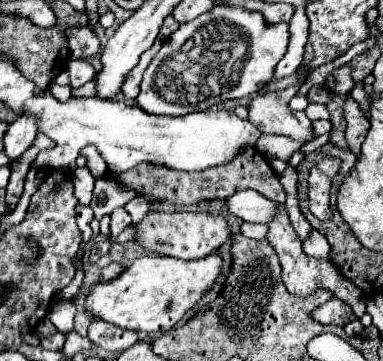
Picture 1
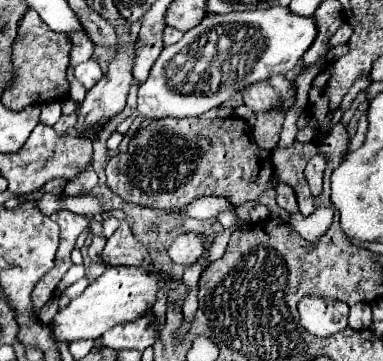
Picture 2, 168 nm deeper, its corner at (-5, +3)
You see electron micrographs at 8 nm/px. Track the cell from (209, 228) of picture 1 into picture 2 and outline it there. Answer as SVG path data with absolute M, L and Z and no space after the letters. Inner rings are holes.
M186 232L178 234L168 248L168 256L176 264L192 264L196 262L206 250L206 234L200 232Z

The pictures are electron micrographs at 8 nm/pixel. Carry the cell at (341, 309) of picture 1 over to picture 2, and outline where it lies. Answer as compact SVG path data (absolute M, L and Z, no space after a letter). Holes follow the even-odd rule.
M308 296L298 304L300 324L314 336L330 336L348 328L348 304Z

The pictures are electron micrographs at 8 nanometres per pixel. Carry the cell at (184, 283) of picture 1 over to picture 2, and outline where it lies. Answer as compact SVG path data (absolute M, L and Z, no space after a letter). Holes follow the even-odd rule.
M108 266L106 272L96 278L76 300L72 300L64 310L56 314L54 336L66 342L80 340L80 338L100 338L106 330L136 322L140 316L150 312L158 300L160 286L174 288L176 278L164 270L146 270L142 266Z

